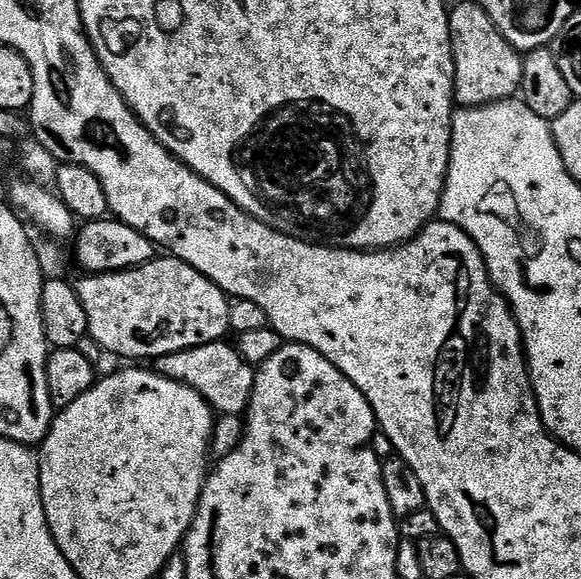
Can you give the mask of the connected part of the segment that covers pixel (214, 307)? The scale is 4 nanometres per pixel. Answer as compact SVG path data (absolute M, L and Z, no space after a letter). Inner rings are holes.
M160 255L155 259L146 262L144 265L140 265L137 269L123 269L121 273L94 273L91 275L81 276L81 281L75 282L76 294L78 299L82 299L82 307L86 307L86 323L88 324L88 336L92 337L100 344L105 353L112 354L113 358L120 359L120 357L129 357L129 362L132 363L144 363L149 359L155 359L157 357L165 357L171 353L177 353L178 351L186 351L187 349L193 349L194 347L202 347L203 345L209 345L215 341L225 340L230 333L230 307L228 294L221 291L219 287L206 275L202 275L194 267L190 267L185 261L179 261L178 258L171 255Z

